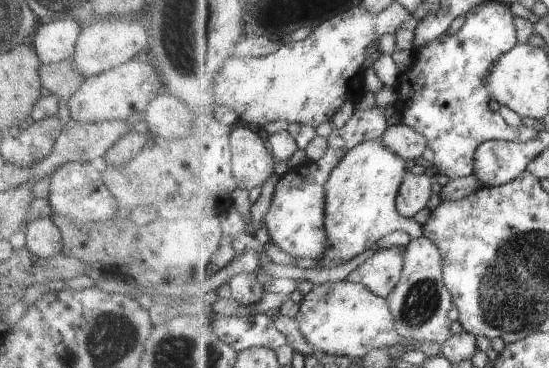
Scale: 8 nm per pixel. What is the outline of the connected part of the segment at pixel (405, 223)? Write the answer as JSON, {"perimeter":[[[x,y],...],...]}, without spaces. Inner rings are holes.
{"perimeter":[[[381,138],[354,145],[352,150],[332,171],[326,185],[327,201],[325,227],[328,233],[328,252],[318,262],[320,268],[339,267],[357,255],[375,248],[393,231],[403,231],[411,239],[424,235],[424,227],[413,218],[406,218],[396,208],[396,197],[409,169],[405,158],[393,153]]]}

